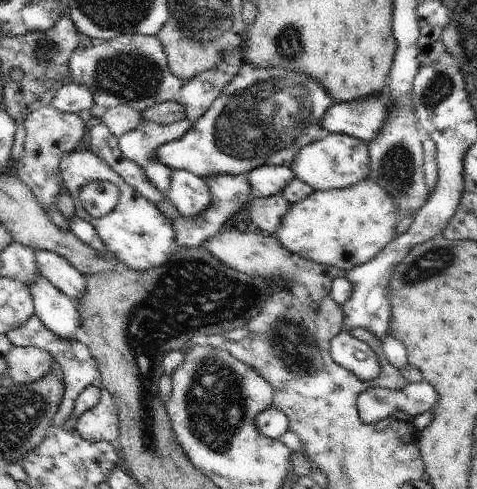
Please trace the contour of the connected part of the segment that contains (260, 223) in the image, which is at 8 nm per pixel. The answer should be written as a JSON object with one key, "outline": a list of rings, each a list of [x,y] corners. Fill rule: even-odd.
{"outline":[[[280,194],[268,198],[254,198],[245,207],[254,225],[269,235],[275,234],[282,226],[282,218],[290,210],[292,204],[286,202]]]}

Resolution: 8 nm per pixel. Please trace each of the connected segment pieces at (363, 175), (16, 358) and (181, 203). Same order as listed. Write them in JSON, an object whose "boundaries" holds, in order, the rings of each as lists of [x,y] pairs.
{"boundaries":[[[[329,133],[324,138],[310,142],[296,152],[294,164],[290,166],[294,178],[312,186],[315,191],[339,190],[355,186],[368,179],[370,154],[361,139],[341,133]]],[[[13,347],[6,354],[8,376],[14,384],[30,385],[52,372],[55,359],[48,350],[36,347]]],[[[172,169],[167,199],[181,216],[200,216],[212,202],[210,188],[204,179],[183,169]]]]}

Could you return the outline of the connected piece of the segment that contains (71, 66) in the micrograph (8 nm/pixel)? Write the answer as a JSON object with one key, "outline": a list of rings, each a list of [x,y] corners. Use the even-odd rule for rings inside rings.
{"outline":[[[124,35],[110,41],[85,36],[68,62],[68,79],[84,84],[94,92],[94,102],[104,108],[125,105],[142,113],[165,101],[180,102],[186,108],[186,117],[194,126],[210,109],[222,90],[232,82],[244,62],[245,44],[224,58],[218,66],[210,68],[196,78],[182,80],[168,68],[166,50],[156,35]]]}

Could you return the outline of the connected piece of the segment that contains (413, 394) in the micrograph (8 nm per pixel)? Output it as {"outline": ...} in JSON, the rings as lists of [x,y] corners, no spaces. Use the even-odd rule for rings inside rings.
{"outline":[[[426,381],[409,383],[401,389],[370,388],[357,397],[357,410],[365,424],[388,418],[394,411],[407,412],[412,418],[429,411],[438,400],[437,390]]]}

